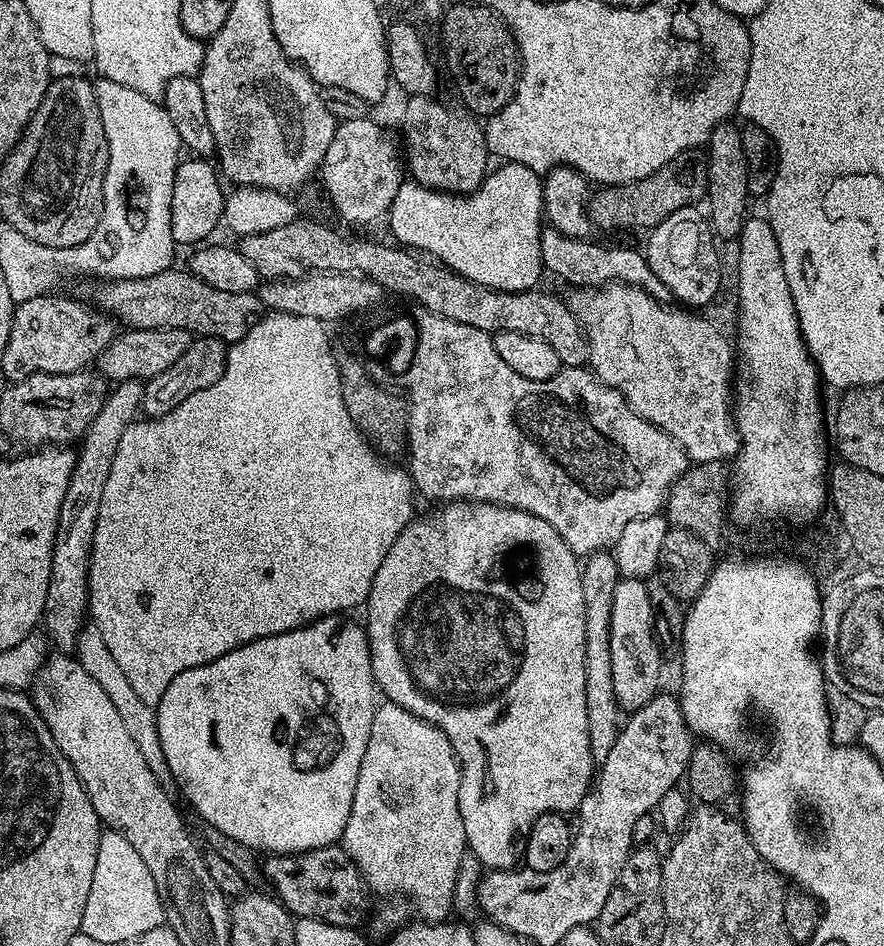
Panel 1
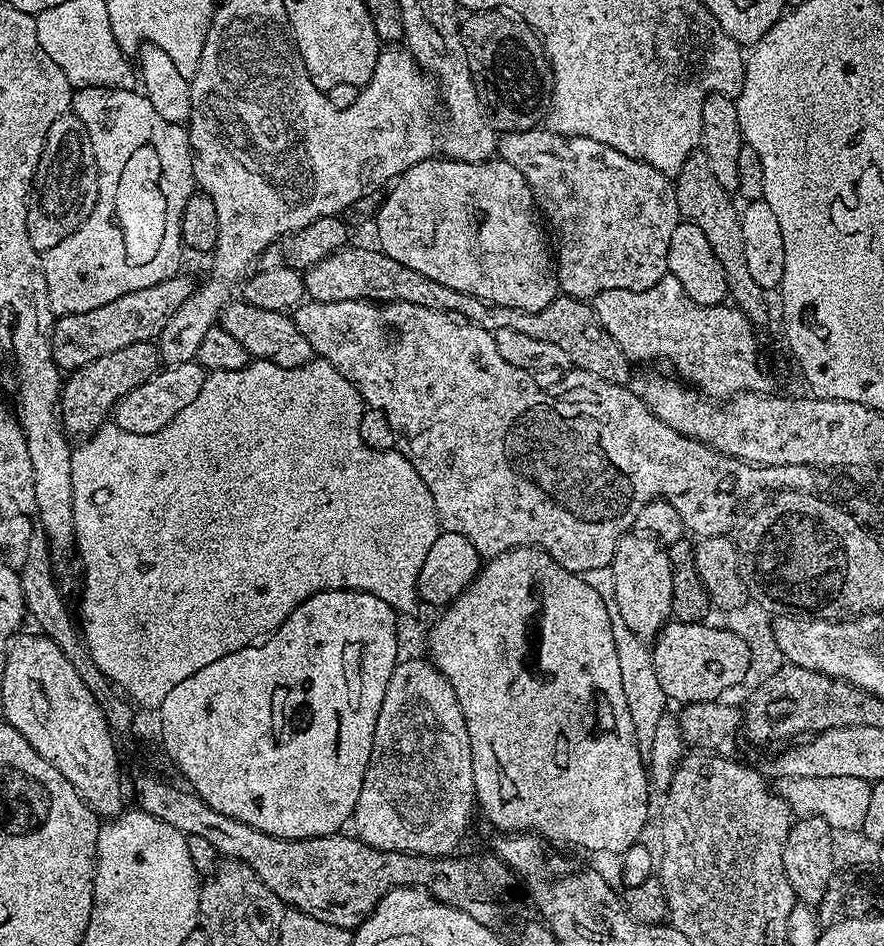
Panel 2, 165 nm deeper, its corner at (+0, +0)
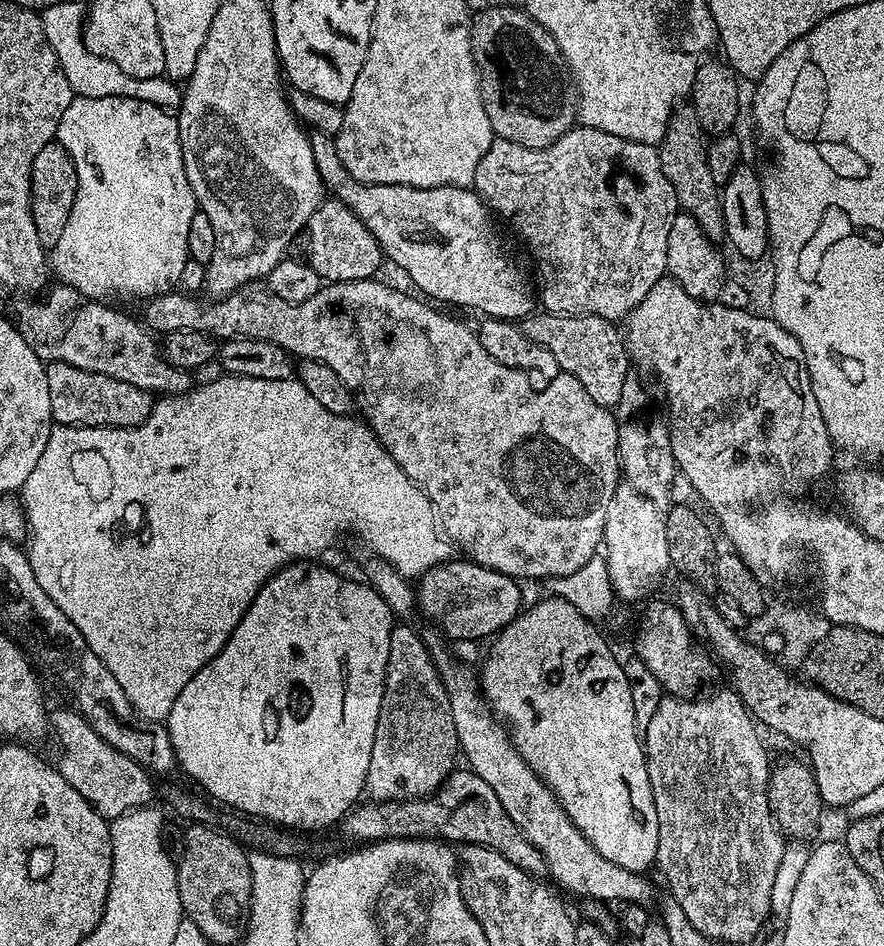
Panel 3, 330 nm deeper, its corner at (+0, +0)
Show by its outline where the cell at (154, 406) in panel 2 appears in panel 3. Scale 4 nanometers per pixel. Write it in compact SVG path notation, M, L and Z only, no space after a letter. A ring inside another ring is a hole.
M66 362L49 363L45 374L50 410L56 424L74 424L77 428L133 428L141 424L154 407L153 393L106 374L78 370Z

